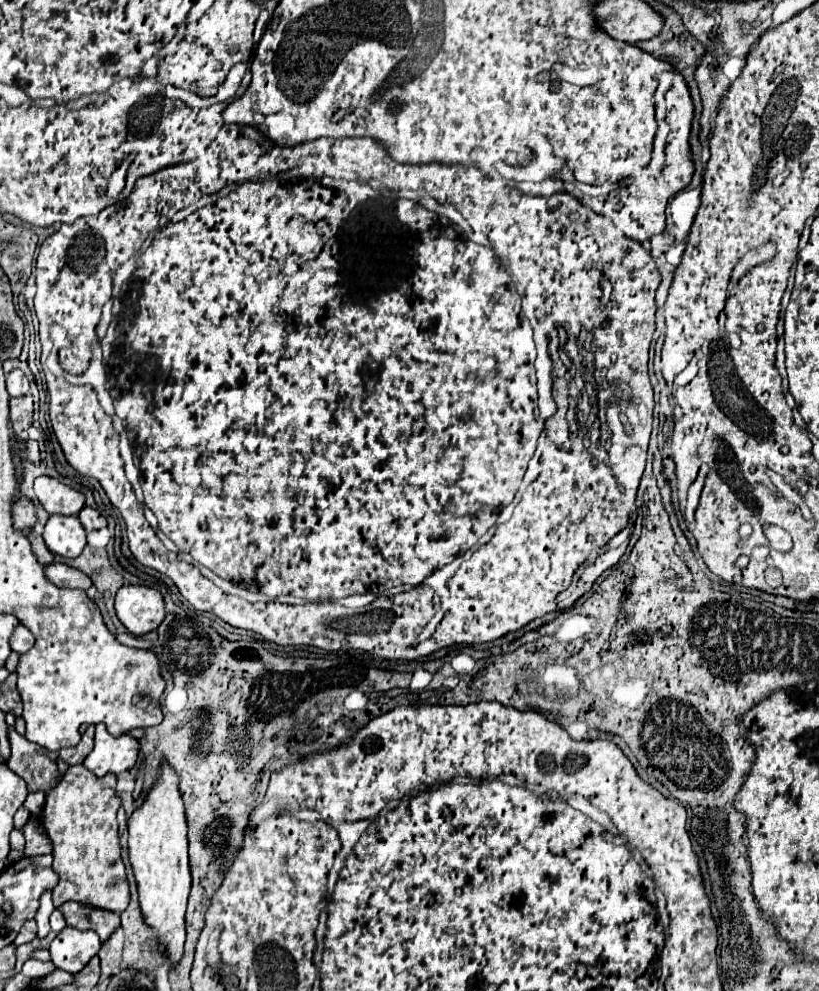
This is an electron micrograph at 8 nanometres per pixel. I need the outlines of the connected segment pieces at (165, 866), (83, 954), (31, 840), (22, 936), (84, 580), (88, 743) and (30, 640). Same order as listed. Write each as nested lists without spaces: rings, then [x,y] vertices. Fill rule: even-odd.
[[[163,761],[159,779],[149,789],[143,805],[133,811],[127,821],[129,859],[139,887],[139,905],[145,923],[159,931],[159,943],[167,951],[171,963],[177,963],[177,959],[181,959],[183,955],[185,907],[191,889],[191,871],[187,857],[187,819],[177,777],[177,771]]]
[[[67,925],[53,939],[49,951],[55,967],[69,973],[77,973],[81,971],[81,967],[85,967],[85,963],[89,963],[89,959],[99,951],[99,947],[101,939],[97,933],[93,933],[93,929],[81,931],[77,927]]]
[[[39,819],[29,821],[29,823],[23,827],[23,833],[25,833],[25,839],[27,839],[27,845],[25,845],[25,855],[27,855],[27,857],[51,853],[51,841],[49,841],[49,837],[45,835],[45,829],[41,827]]]
[[[29,919],[29,921],[21,927],[21,931],[19,931],[17,939],[15,939],[15,945],[29,943],[29,941],[33,941],[35,937],[37,937],[37,923],[35,923],[35,919]]]
[[[51,563],[45,567],[45,577],[55,583],[57,587],[75,587],[75,589],[89,589],[91,581],[85,573],[65,565],[65,563]]]
[[[89,725],[87,731],[83,733],[81,737],[81,743],[75,745],[75,747],[69,747],[69,749],[61,749],[59,751],[59,757],[67,763],[67,765],[77,765],[77,763],[83,763],[83,759],[91,753],[93,749],[93,731],[95,727]]]
[[[23,625],[17,627],[17,631],[15,631],[15,635],[13,635],[13,651],[17,651],[17,653],[27,653],[27,651],[33,647],[33,643],[35,643],[35,637],[31,635],[31,631],[25,629]]]

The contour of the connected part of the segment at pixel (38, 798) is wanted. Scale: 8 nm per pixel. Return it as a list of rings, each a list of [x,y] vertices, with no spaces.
[[[29,793],[23,805],[25,805],[31,813],[39,813],[41,807],[43,807],[43,803],[45,803],[45,795],[43,795],[43,793]]]

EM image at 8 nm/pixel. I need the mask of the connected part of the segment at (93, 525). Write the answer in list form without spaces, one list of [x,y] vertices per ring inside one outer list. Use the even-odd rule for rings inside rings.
[[[83,507],[77,517],[79,517],[81,525],[85,527],[85,531],[95,531],[95,529],[101,529],[101,527],[107,525],[105,517],[101,513],[97,513],[95,509],[91,509],[91,507]]]

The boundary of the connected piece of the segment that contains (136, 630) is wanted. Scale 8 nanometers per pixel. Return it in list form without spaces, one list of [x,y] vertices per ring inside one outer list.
[[[123,585],[115,595],[119,621],[131,635],[145,635],[159,627],[165,617],[163,597],[157,589],[141,585]]]

